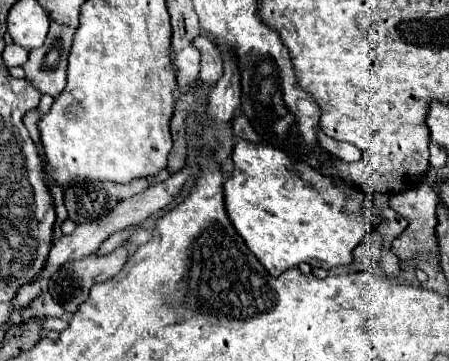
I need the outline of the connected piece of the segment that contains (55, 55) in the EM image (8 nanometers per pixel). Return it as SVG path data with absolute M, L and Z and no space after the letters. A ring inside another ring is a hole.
M51 19L51 27L45 45L29 51L29 59L23 65L25 79L41 93L57 97L65 87L67 57L73 45L73 27L63 27Z

